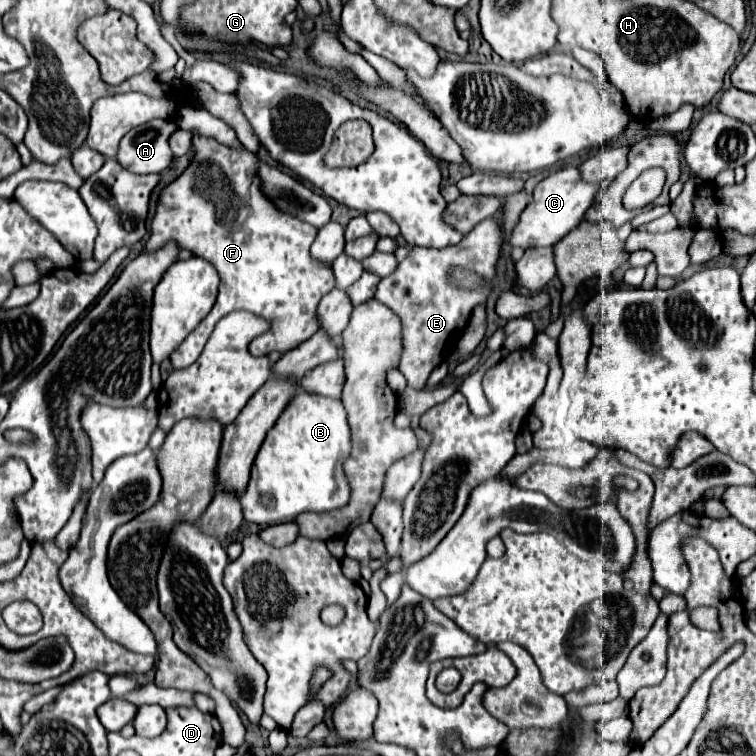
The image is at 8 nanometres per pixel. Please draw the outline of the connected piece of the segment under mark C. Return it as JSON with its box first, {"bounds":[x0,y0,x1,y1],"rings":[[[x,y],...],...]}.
{"bounds":[508,167,604,249],"rings":[[[564,167],[556,173],[550,173],[534,187],[532,203],[528,203],[528,207],[520,215],[520,221],[516,223],[516,229],[512,229],[512,237],[508,239],[508,245],[522,249],[552,247],[584,219],[584,213],[596,199],[596,193],[602,191],[602,187],[604,185],[598,183],[584,183],[576,167]]]}

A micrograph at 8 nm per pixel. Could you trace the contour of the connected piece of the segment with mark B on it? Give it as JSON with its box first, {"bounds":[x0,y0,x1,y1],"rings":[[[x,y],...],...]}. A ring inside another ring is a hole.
{"bounds":[240,393,350,527],"rings":[[[296,393],[292,405],[280,413],[276,425],[268,431],[246,491],[240,497],[244,519],[268,527],[274,523],[294,521],[304,511],[332,511],[348,501],[348,485],[344,487],[342,463],[350,451],[350,433],[342,401],[316,397],[314,393]]]}

